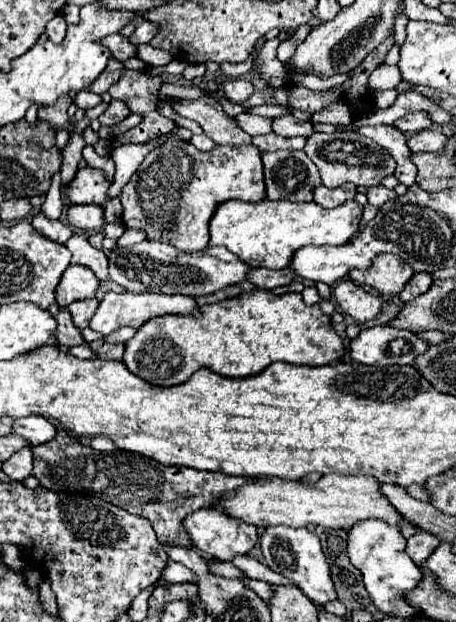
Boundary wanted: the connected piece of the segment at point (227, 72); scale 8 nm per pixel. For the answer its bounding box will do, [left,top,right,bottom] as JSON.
[220,50,255,77]

